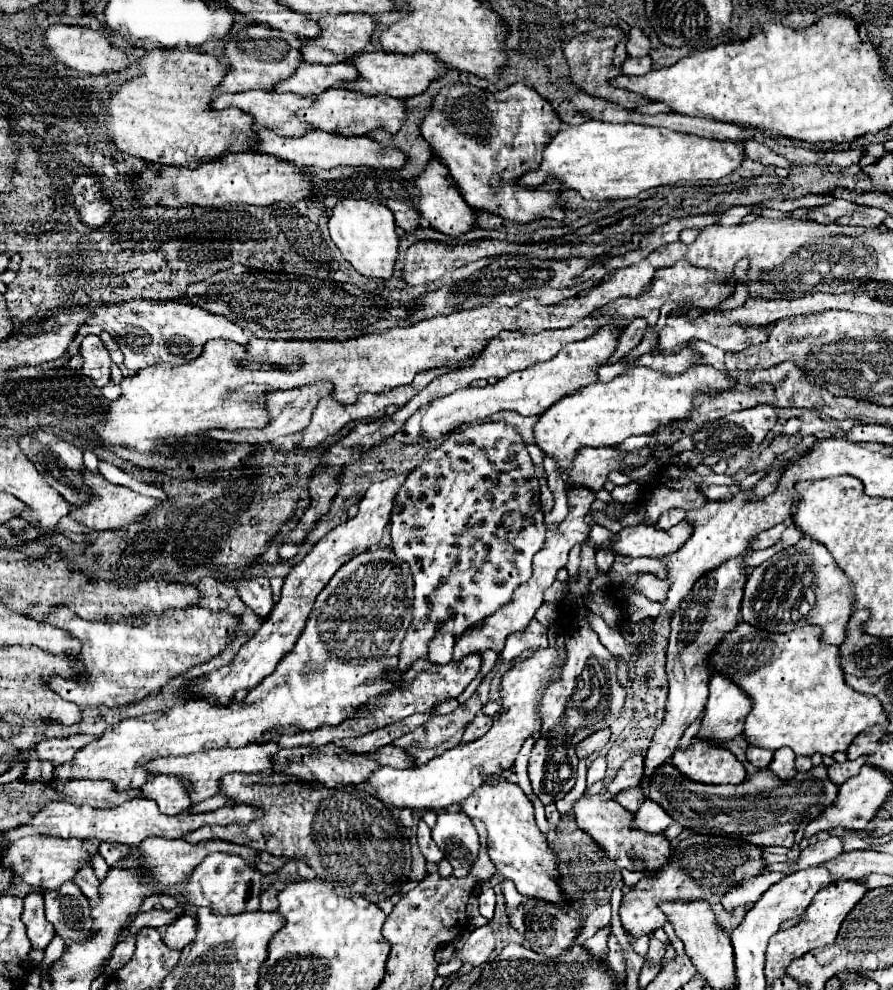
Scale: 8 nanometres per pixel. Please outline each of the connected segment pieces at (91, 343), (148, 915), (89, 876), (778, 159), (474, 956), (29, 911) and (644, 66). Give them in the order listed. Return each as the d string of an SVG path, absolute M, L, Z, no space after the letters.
M88 335L82 339L82 357L84 357L84 367L82 373L92 379L94 385L104 387L110 381L110 367L112 359L104 343L100 341L98 335Z
M178 903L174 909L164 909L164 907L162 907L162 909L150 909L150 911L146 911L146 913L140 913L140 915L132 921L132 925L130 925L130 929L128 929L126 937L128 937L128 935L132 935L132 933L136 933L136 931L140 931L144 925L164 927L164 925L172 923L174 919L178 919L180 915L184 915L184 913L186 913L186 909L188 909L188 905Z
M82 867L80 873L76 873L74 883L82 889L82 893L84 893L90 901L96 901L96 897L100 895L100 881L96 879L94 869L90 869L90 867L86 867L86 869Z
M749 139L744 145L746 156L763 165L774 165L776 167L790 169L791 163L783 156L775 154L767 146Z
M488 925L484 927L478 927L470 933L464 949L460 951L460 957L466 961L466 963L472 963L472 965L482 965L484 961L488 961L490 953L496 949L496 937L494 937L494 931Z
M32 891L24 897L22 921L34 949L46 949L54 937L52 923L44 917L44 891Z
M628 57L626 61L624 61L624 73L626 75L644 75L644 73L648 73L650 69L652 69L652 65L654 65L654 61L650 59L650 57L642 57L642 59L632 59L632 57Z

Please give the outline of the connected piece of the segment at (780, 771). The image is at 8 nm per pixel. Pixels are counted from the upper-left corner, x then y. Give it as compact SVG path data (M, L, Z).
M788 747L778 749L778 751L774 753L772 765L770 765L772 773L774 773L776 777L780 777L782 781L792 779L792 777L796 775L796 769L794 769L794 759L796 759L796 755L792 753L792 749L788 749Z

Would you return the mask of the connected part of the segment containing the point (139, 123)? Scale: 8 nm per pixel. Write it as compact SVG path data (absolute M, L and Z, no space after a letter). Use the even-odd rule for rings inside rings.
M154 49L148 51L142 61L142 75L126 81L124 85L110 85L112 99L108 101L110 117L108 117L108 131L116 143L116 147L124 153L142 157L150 163L172 165L172 167L188 167L196 169L204 161L222 157L224 153L240 153L240 151L254 151L256 139L256 123L254 117L236 109L226 107L222 111L212 109L212 89L220 85L224 73L228 73L228 65L220 63L214 55L190 51L190 49Z

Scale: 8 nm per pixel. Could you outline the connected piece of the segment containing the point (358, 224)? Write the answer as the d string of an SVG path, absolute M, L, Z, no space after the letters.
M342 199L334 209L328 221L330 237L336 247L342 251L344 259L364 277L390 279L394 263L398 259L398 235L392 211L380 203L366 199Z

